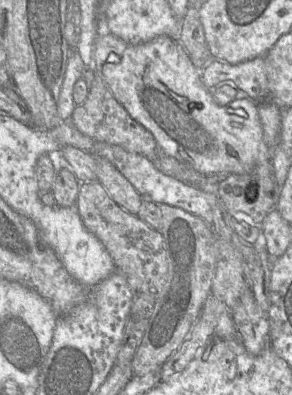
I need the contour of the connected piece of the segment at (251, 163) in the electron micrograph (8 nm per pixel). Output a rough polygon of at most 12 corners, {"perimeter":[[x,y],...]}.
{"perimeter":[[179,40],[94,43],[158,152],[203,175],[271,159],[258,104],[218,105]]}

